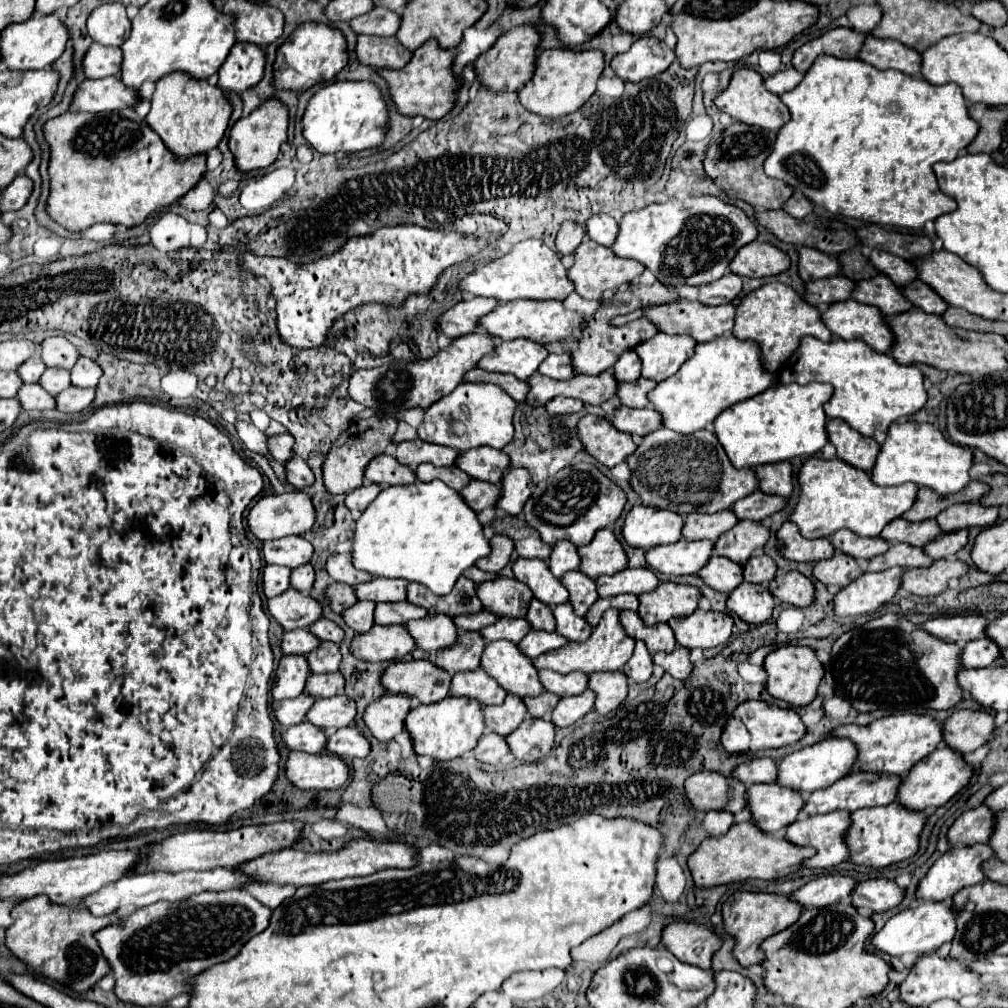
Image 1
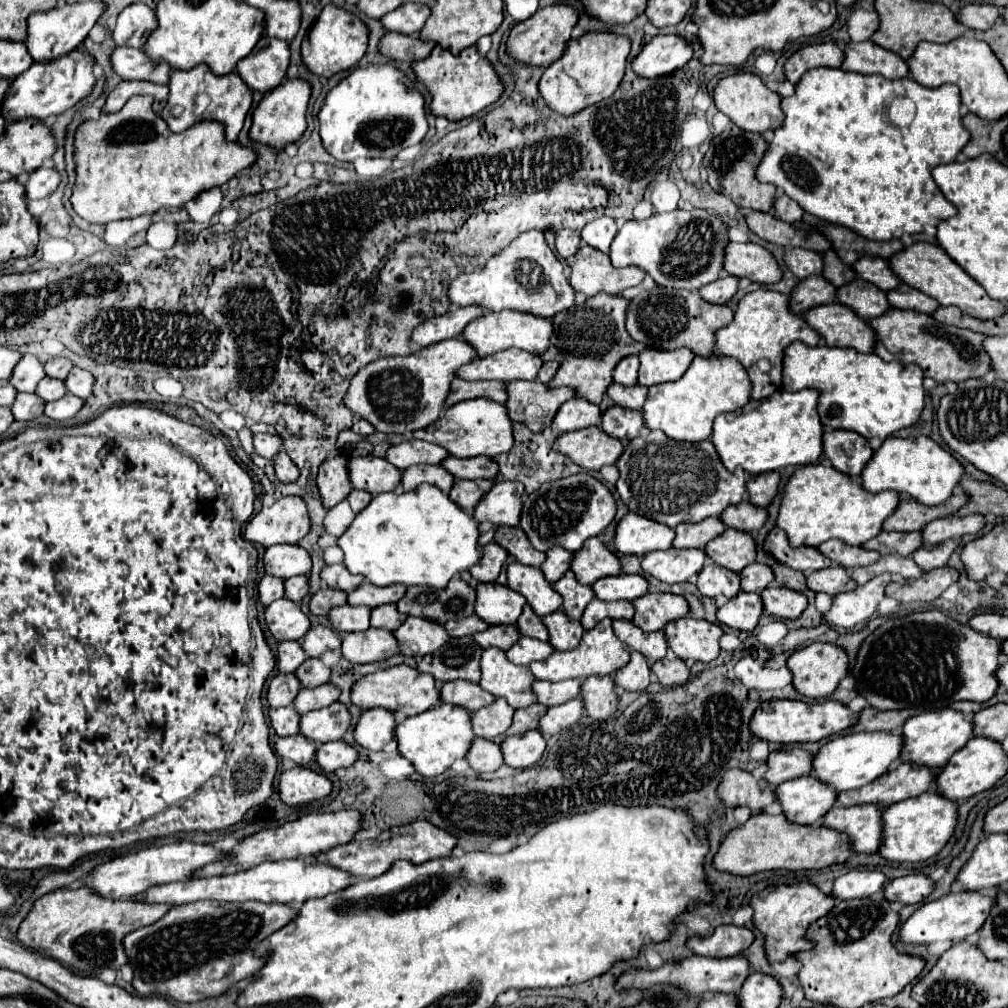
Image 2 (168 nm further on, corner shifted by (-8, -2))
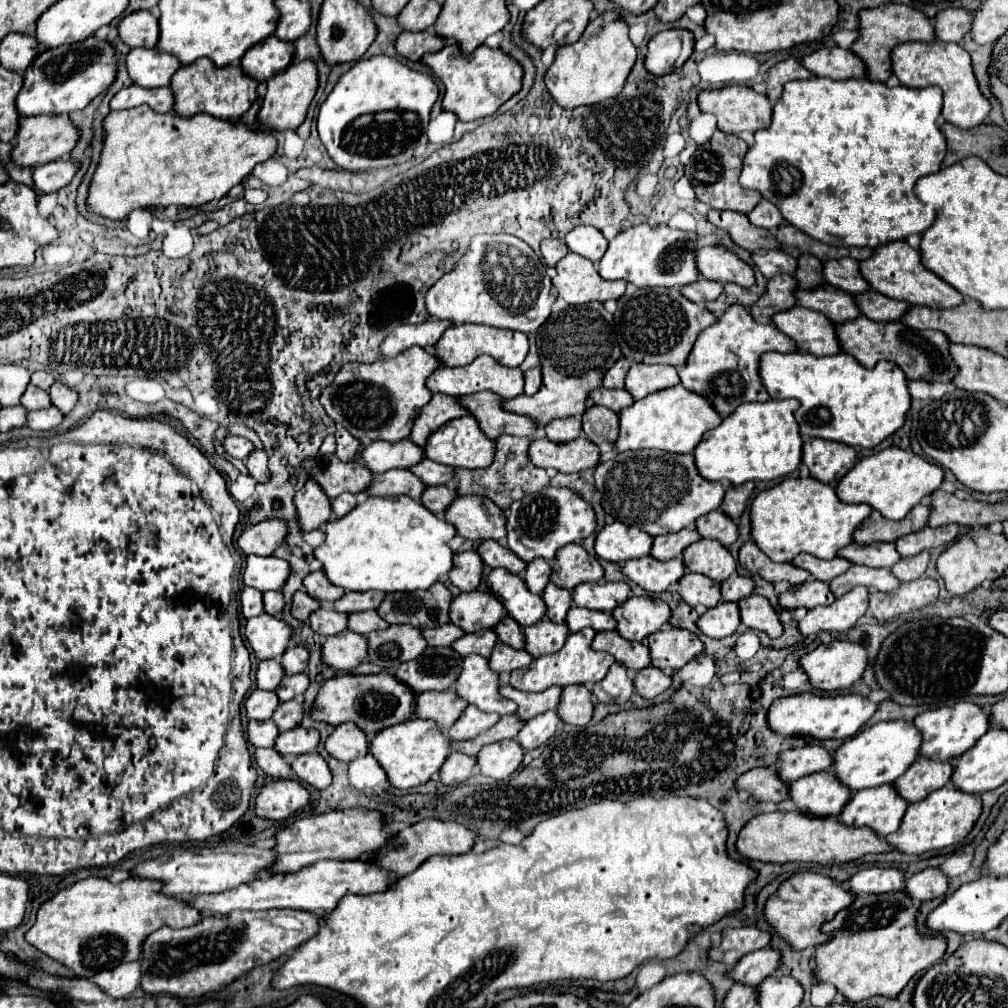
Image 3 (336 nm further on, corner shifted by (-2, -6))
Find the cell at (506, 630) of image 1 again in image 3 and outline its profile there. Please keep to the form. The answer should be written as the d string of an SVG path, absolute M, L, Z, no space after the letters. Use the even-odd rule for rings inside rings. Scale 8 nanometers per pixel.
M491 629L487 631L475 631L475 633L467 633L463 637L459 637L455 643L451 643L451 647L461 655L467 657L471 653L477 653L481 657L489 657L491 649L495 647L497 637L491 633Z

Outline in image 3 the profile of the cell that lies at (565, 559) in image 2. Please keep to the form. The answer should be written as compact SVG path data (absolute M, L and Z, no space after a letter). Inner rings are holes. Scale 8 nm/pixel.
M533 559L525 567L523 581L531 593L539 595L545 589L545 585L549 583L549 577L551 577L551 565L545 559Z

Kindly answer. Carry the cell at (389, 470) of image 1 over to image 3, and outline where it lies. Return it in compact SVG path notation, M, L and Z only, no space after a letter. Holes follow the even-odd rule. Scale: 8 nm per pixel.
M317 455L315 459L303 459L303 469L307 471L307 475L311 479L315 479L315 483L319 483L319 487L323 487L323 493L329 497L329 501L333 501L337 495L349 491L349 493L363 493L369 483L371 483L371 471L367 471L367 467L363 467L361 461L339 461L337 455Z

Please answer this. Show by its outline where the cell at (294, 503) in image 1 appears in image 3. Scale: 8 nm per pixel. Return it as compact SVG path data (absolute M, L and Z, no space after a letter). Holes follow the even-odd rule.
M269 519L247 527L239 537L239 547L245 555L271 555L285 539L287 529L281 519Z

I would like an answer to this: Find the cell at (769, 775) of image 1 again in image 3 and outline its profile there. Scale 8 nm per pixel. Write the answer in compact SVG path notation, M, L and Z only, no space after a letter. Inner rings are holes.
M807 745L781 753L777 773L785 783L797 781L799 777L827 771L831 767L831 753L823 745Z

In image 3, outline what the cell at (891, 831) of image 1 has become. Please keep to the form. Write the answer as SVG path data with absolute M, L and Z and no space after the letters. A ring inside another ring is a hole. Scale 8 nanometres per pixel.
M953 785L943 787L943 789L937 789L935 793L931 793L925 801L911 803L899 829L895 833L887 835L885 839L889 845L893 845L895 849L899 849L907 855L921 855L925 851L939 851L943 847L963 841L969 835L969 831L973 829L973 825L977 823L981 809L983 809L983 803L981 803L979 795L965 793Z

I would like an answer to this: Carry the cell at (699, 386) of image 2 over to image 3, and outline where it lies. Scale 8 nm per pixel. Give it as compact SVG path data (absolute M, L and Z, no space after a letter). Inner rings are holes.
M683 385L663 389L635 401L619 413L619 437L615 441L615 451L635 451L635 449L659 449L667 453L691 453L701 441L703 433L715 429L723 419L719 413L703 399L685 391Z

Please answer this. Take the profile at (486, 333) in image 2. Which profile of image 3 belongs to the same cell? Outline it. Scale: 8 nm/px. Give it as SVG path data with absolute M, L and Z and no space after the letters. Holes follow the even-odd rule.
M453 325L449 327L441 339L435 343L433 353L439 359L441 367L463 367L475 361L479 355L491 355L497 363L505 367L519 367L523 359L527 357L529 351L529 341L527 335L521 331L503 331L497 327L487 327L487 325Z

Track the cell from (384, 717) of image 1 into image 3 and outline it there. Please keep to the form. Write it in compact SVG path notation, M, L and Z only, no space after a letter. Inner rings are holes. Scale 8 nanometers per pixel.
M343 723L333 729L333 733L325 741L325 749L337 761L351 763L357 757L367 755L369 741L367 735L355 723Z

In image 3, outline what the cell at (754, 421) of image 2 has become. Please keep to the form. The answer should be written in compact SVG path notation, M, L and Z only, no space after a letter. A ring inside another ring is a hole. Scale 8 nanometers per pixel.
M795 399L743 403L723 423L703 435L693 449L699 475L707 481L729 481L741 485L745 481L771 481L793 473L801 463L801 435L793 411L799 407Z

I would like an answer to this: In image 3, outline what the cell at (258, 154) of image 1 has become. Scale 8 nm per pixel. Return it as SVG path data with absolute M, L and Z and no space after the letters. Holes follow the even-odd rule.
M305 59L305 61L291 63L291 67L287 67L279 75L273 75L267 81L267 95L259 111L259 123L267 125L269 129L277 129L277 131L285 131L287 127L297 129L305 121L307 109L317 93L317 87L319 87L319 73L317 73L315 61Z

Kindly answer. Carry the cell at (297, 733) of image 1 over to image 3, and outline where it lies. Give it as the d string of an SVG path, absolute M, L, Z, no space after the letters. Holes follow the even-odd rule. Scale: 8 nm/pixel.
M255 749L253 761L271 779L289 779L291 777L289 763L275 749Z

